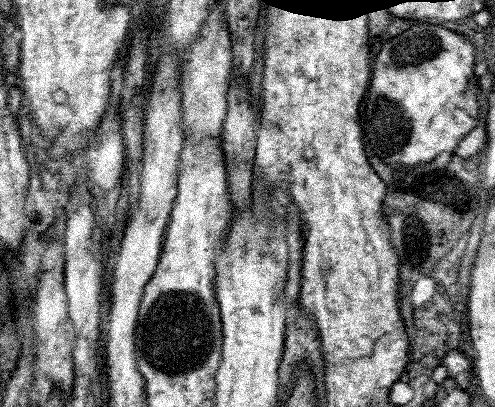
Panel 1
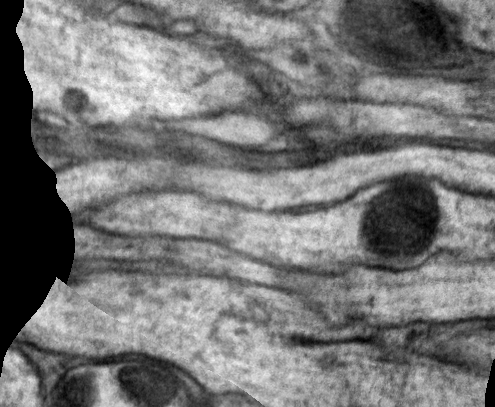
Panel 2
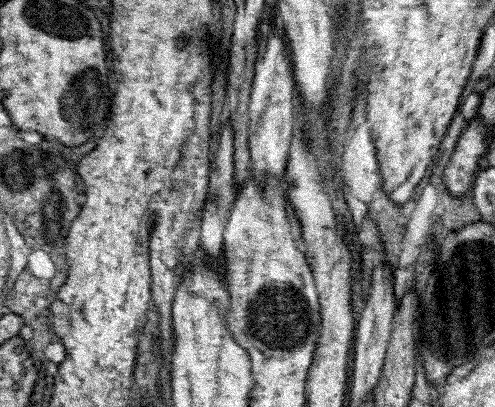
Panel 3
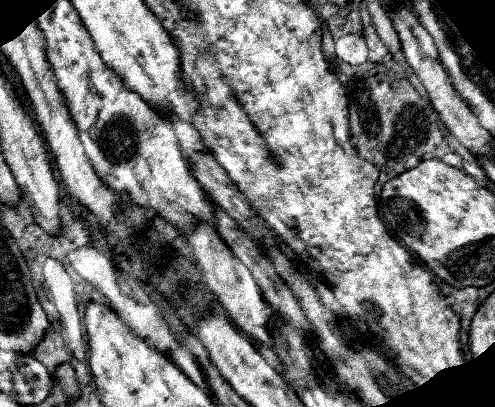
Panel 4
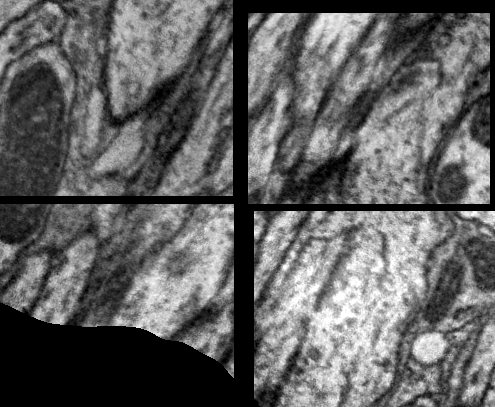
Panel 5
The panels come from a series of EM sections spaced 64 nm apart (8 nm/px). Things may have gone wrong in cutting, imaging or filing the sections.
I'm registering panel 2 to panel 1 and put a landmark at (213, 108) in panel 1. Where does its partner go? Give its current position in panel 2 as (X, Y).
(175, 223)

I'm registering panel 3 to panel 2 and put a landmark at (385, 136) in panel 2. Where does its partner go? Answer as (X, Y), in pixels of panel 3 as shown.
(362, 298)

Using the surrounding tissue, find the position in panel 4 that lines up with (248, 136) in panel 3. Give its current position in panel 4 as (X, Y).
(256, 278)

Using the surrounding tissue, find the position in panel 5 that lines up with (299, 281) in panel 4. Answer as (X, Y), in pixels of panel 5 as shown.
(340, 112)

